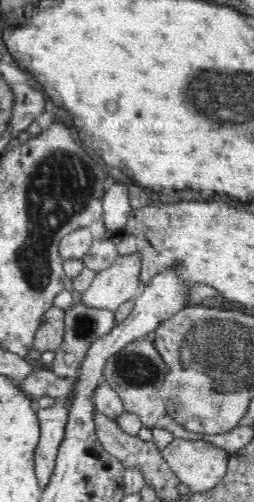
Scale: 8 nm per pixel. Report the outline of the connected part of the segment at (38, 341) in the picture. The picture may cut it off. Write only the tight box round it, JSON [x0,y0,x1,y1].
[33,306,65,354]

